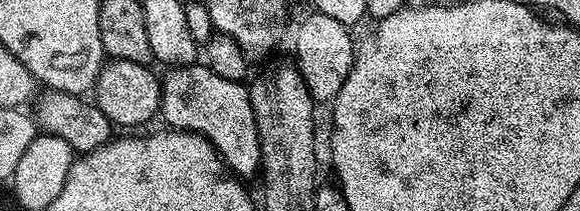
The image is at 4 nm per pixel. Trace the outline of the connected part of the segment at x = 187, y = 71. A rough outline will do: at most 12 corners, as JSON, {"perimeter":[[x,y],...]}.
{"perimeter":[[205,63],[161,78],[161,120],[235,177],[262,164],[249,88]]}

